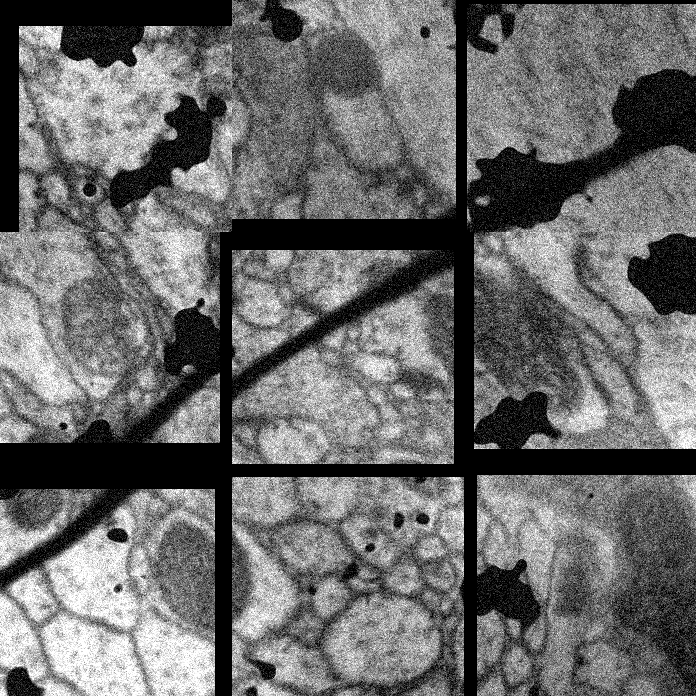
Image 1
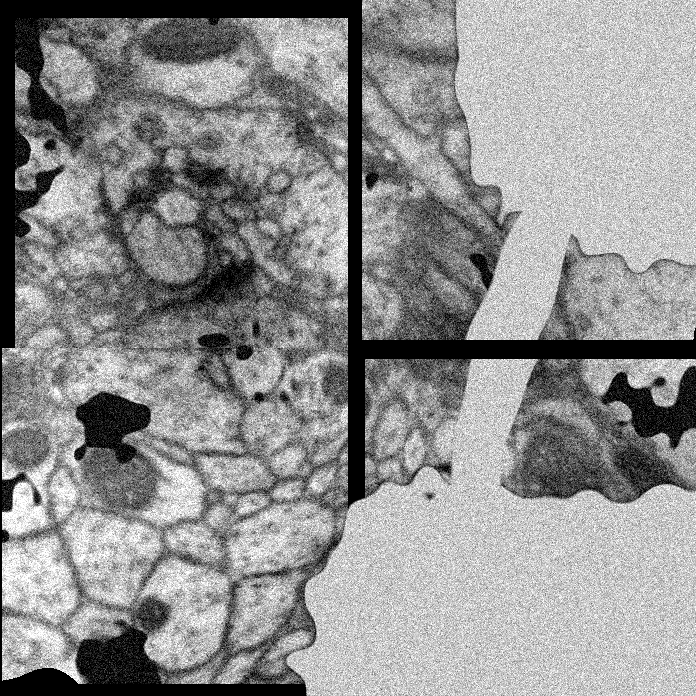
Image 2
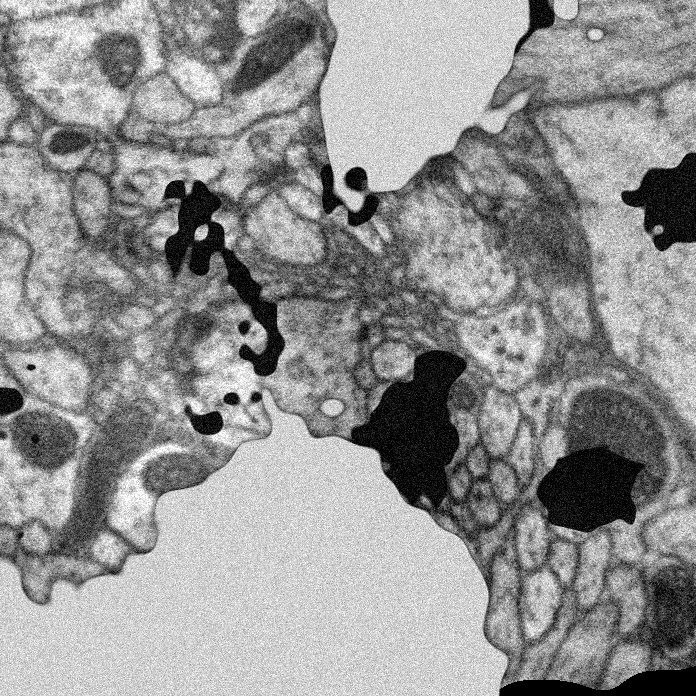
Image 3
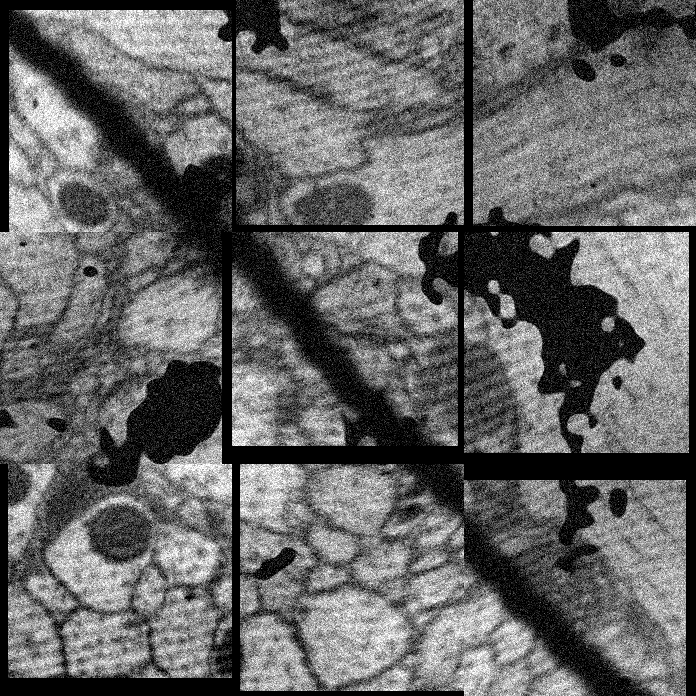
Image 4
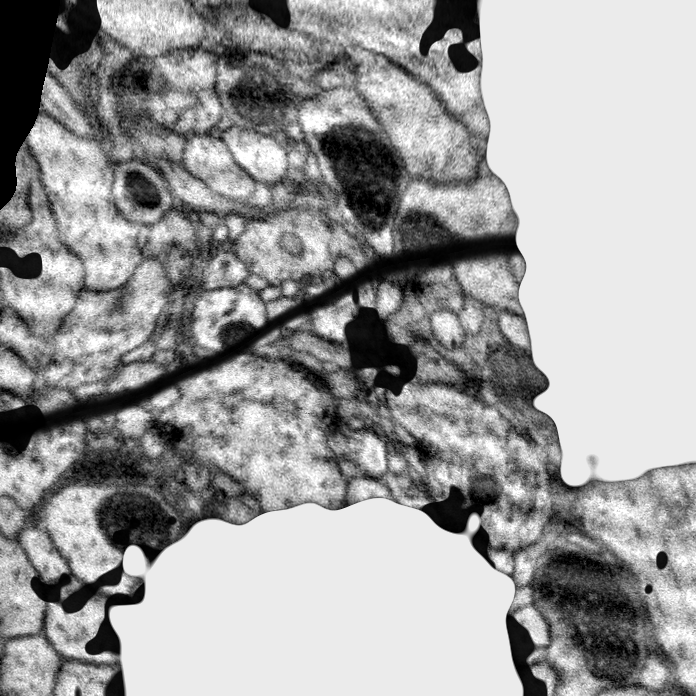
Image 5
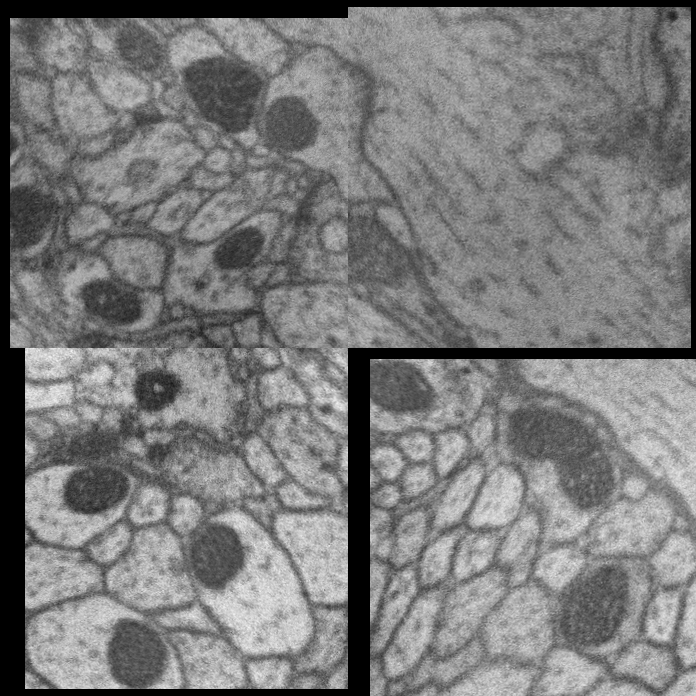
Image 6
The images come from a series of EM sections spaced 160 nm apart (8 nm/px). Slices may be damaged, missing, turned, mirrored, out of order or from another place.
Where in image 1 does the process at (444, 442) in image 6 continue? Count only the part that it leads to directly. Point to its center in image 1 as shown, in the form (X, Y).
(496, 554)

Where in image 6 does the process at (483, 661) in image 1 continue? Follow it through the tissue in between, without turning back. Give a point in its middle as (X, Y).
(461, 493)

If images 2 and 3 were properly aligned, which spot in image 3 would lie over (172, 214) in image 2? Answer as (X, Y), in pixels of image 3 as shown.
(296, 204)

